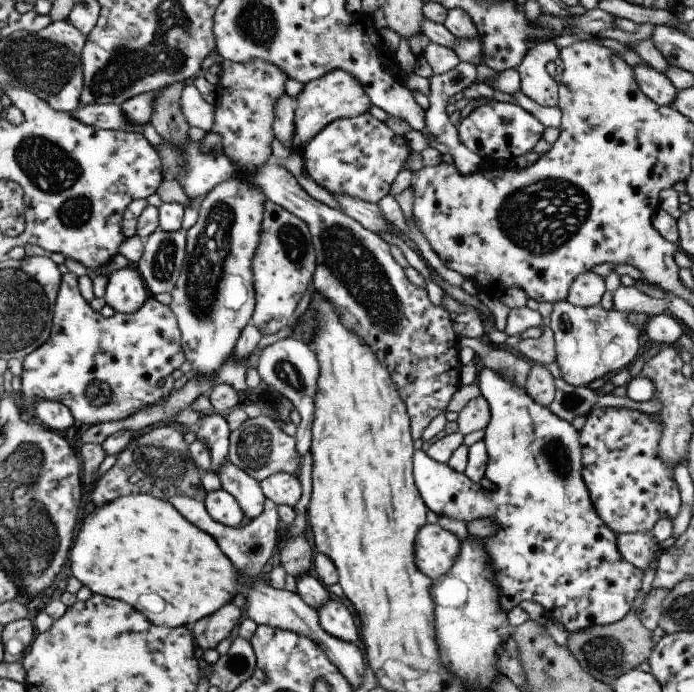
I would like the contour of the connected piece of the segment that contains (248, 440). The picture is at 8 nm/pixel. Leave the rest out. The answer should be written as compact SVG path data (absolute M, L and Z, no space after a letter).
M260 415L247 419L229 435L228 460L258 483L277 473L294 474L300 469L300 460L297 456L295 438L284 434L270 418Z

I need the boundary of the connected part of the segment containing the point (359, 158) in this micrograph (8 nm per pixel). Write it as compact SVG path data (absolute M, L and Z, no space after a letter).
M368 111L358 117L333 121L300 151L304 176L314 183L333 196L344 194L376 204L389 194L412 152L403 136L395 134Z

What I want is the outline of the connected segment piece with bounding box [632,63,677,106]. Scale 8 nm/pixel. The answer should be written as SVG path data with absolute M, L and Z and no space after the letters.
M641 64L633 68L634 81L638 89L659 106L672 105L677 90L672 82L648 64Z

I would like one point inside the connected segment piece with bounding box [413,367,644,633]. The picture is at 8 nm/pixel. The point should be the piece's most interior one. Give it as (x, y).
(552, 548)

